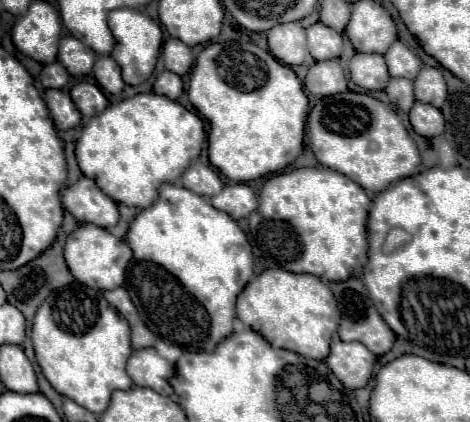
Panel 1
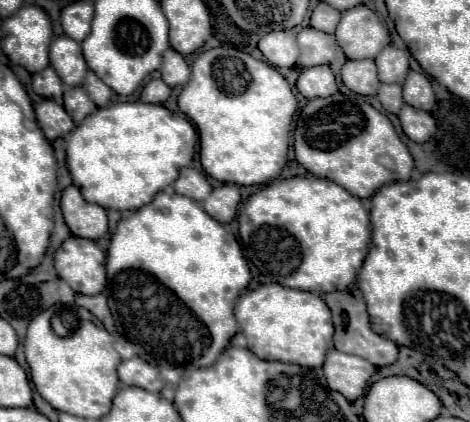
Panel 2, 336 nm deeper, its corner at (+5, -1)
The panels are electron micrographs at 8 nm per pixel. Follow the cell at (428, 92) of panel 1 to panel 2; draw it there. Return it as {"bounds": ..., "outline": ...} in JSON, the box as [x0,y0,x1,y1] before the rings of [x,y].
{"bounds":[402,71,434,111],"outline":[[[410,71],[406,81],[404,81],[404,91],[402,97],[408,105],[422,109],[422,111],[430,111],[434,107],[434,91],[432,85],[428,81],[426,75]]]}

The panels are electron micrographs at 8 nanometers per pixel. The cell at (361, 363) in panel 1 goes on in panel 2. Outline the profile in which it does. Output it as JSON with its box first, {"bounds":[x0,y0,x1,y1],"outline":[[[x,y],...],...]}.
{"bounds":[324,349,376,401],"outline":[[[330,349],[324,361],[324,377],[330,389],[336,389],[344,397],[348,397],[348,401],[354,401],[364,395],[364,389],[376,367],[362,357],[348,355],[350,353]]]}

